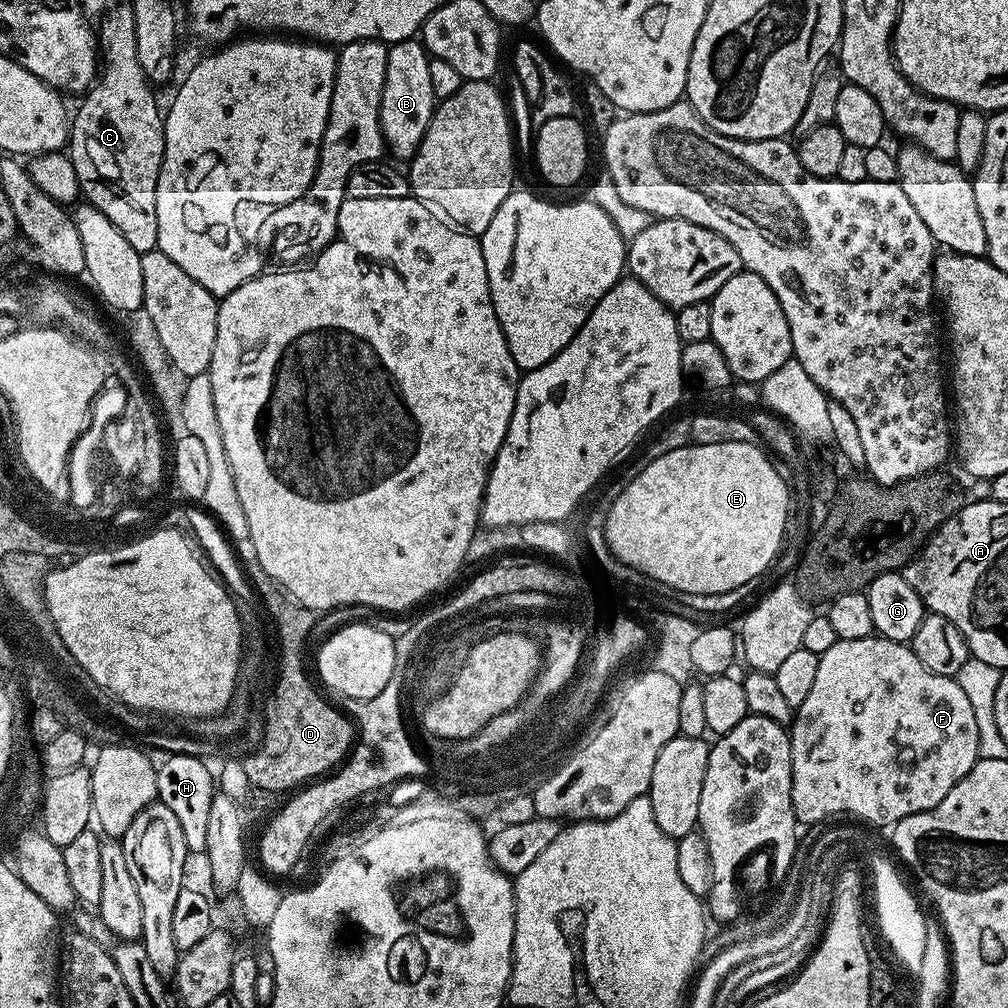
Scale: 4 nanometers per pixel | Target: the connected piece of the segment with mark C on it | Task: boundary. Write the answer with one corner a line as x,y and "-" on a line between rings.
128,2
119,4
100,18
102,20
100,28
98,24
98,56
102,63
92,87
83,93
81,100
84,101
81,102
80,109
71,117
66,155
74,166
74,174
80,184
83,199
100,210
117,227
117,232
126,238
130,246
143,254
157,251
156,191
164,157
164,116
162,108
156,105
156,100
152,97
153,89
145,79
144,71
138,62
132,5

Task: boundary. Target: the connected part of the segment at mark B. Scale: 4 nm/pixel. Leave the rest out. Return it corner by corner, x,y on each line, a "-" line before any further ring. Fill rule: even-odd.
419,39
403,40
391,45
386,58
386,82
382,86
382,106
380,107
380,129
384,135
384,142
389,153
397,156
397,161
411,161
416,155
418,146
430,126
430,118
436,113
438,99
430,84
430,57
427,48

